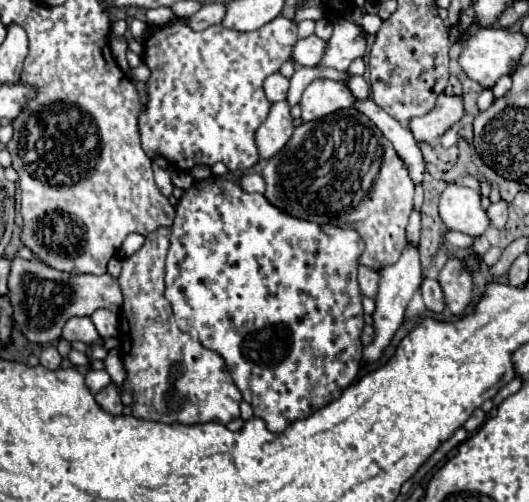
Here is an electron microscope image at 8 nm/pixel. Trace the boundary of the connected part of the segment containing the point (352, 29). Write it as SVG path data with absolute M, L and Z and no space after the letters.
M339 19L333 25L333 35L327 43L327 51L319 65L333 67L337 71L347 71L351 61L363 57L367 49L367 33L347 19Z

